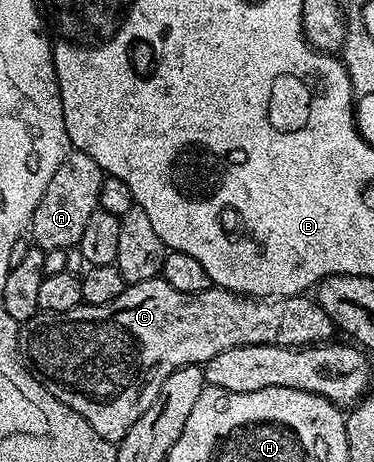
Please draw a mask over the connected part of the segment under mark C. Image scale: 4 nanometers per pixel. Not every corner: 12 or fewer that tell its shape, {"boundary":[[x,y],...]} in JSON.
{"boundary":[[155,278],[43,312],[22,363],[117,442],[168,374],[236,346],[327,343],[306,294]]}

